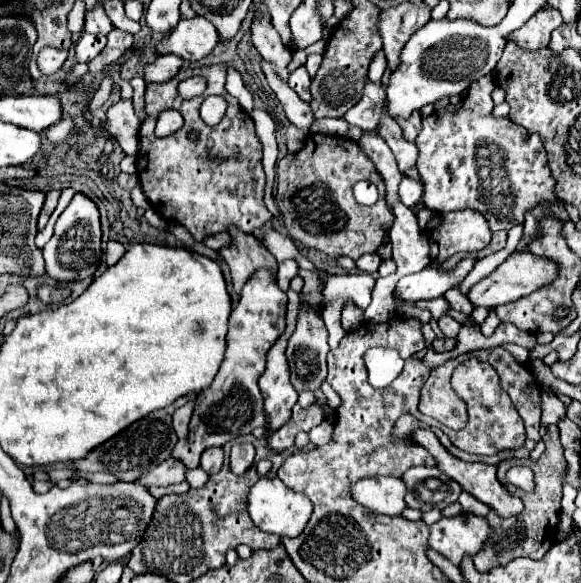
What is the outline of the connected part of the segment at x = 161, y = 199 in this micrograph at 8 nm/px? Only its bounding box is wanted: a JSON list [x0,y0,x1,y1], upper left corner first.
[137,64,273,242]

